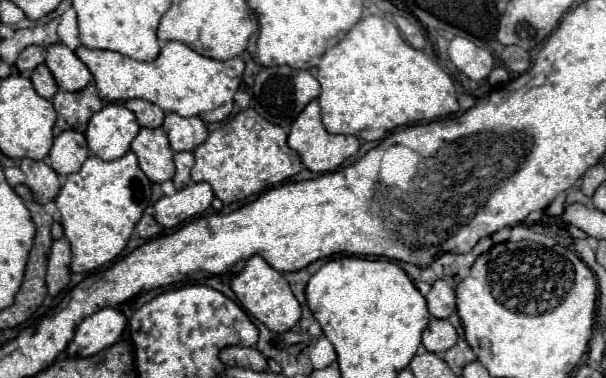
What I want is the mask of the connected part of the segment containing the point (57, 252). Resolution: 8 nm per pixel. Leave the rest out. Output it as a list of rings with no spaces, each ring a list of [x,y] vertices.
[[[65,237],[55,239],[49,255],[49,265],[47,265],[47,289],[51,297],[55,297],[59,291],[67,287],[71,275],[69,265],[71,265],[69,241]]]

